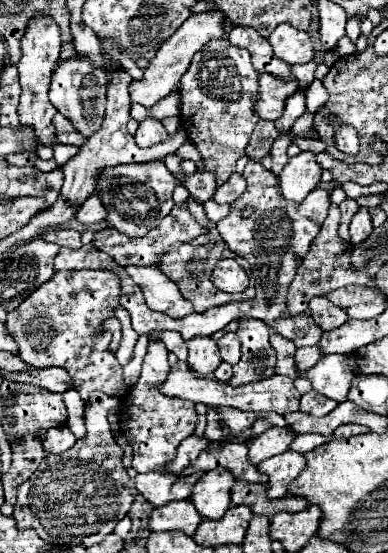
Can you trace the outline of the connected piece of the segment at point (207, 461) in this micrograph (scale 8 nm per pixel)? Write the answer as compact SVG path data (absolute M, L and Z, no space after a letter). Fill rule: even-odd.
M229 442L229 444L217 444L213 448L213 444L199 454L199 458L187 466L181 474L187 476L187 474L193 474L193 472L203 472L203 464L205 464L205 470L211 470L211 468L227 468L233 472L233 476L237 480L245 480L245 482L251 482L251 484L267 484L267 474L259 472L251 462L249 462L249 450L245 444L237 444L237 442Z

